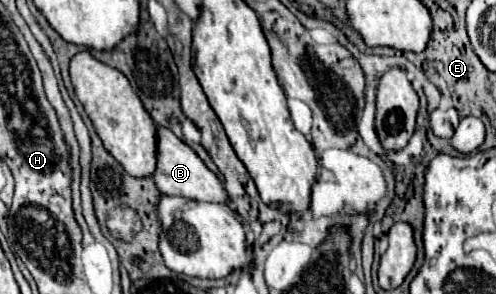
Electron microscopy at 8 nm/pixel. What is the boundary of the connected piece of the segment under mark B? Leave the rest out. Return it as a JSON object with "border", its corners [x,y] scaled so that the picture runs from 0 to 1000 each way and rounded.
{"border":[[[321,432],[317,446],[317,514],[321,514],[321,554],[317,554],[317,588],[308,595],[313,629],[325,643],[329,663],[341,670],[373,670],[389,684],[413,684],[413,690],[462,690],[462,663],[442,616],[442,602],[405,548],[405,534],[357,459],[349,459],[341,439]]]}

